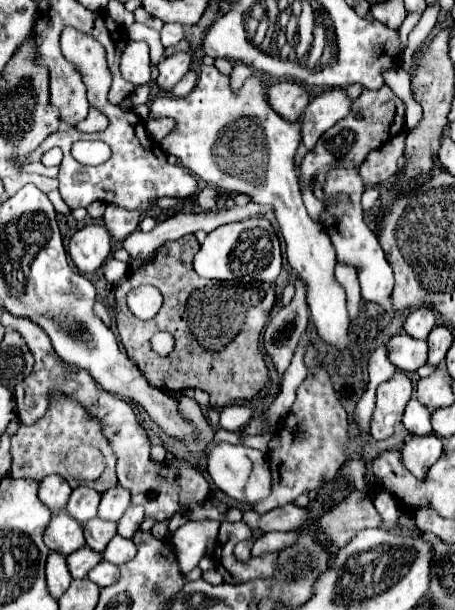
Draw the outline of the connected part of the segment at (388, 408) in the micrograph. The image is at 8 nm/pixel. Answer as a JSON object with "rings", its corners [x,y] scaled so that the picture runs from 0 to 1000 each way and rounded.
{"rings":[[[870,608],[862,621],[831,631],[826,670],[813,703],[813,713],[826,723],[866,713],[870,700],[884,693],[884,680],[901,657],[901,648],[905,648],[905,628],[888,608]]]}

